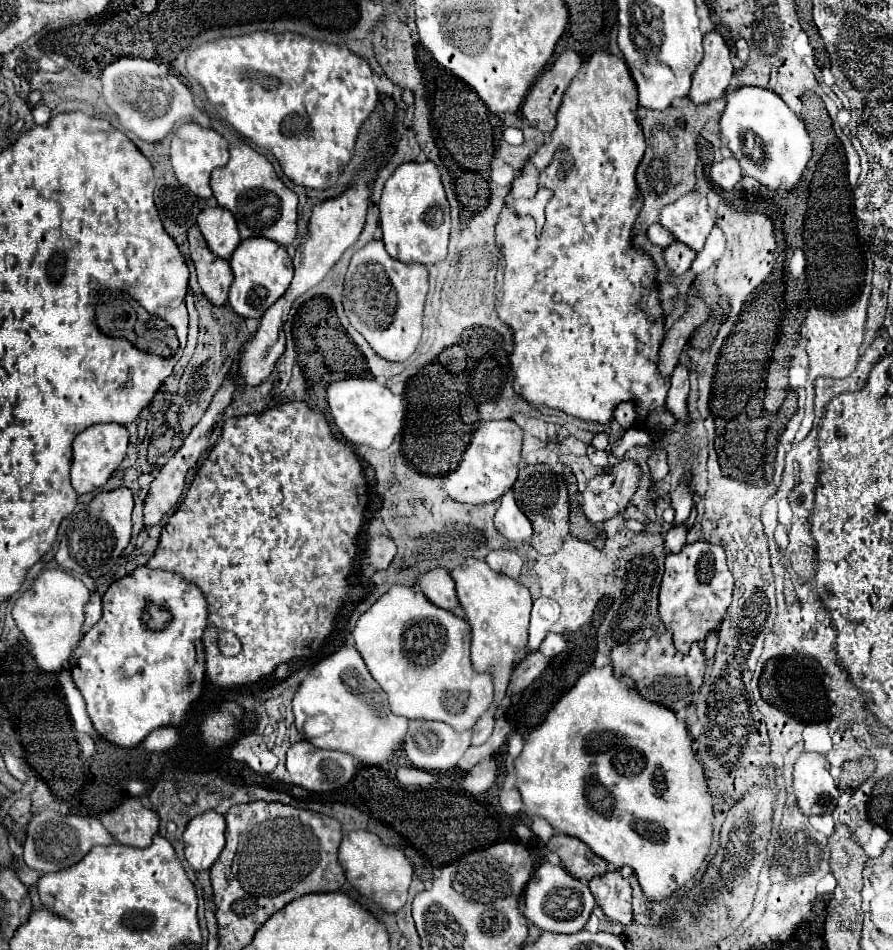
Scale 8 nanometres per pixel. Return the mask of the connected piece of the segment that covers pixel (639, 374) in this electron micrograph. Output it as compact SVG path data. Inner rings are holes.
M597 51L591 55L582 65L579 75L571 81L567 93L563 95L563 103L559 107L559 119L557 119L557 127L551 133L551 141L545 145L549 147L549 155L541 155L541 147L535 151L535 155L531 155L527 159L527 163L521 169L521 175L513 181L507 203L511 203L515 197L533 197L537 193L539 187L547 187L553 191L553 199L547 205L547 223L543 227L541 237L537 239L535 235L535 223L527 217L527 219L519 219L513 215L513 211L503 209L497 225L495 225L495 243L501 251L499 257L499 265L497 265L497 275L495 275L495 311L497 317L513 331L513 353L509 357L511 369L513 369L513 389L515 393L525 399L529 405L533 407L549 407L549 409L559 409L571 417L577 417L581 421L593 421L593 423L601 423L601 425L609 425L613 421L613 409L619 403L631 401L635 405L635 425L637 429L645 431L645 433L669 433L675 425L675 417L673 413L669 413L669 409L665 407L665 399L667 399L667 391L669 391L669 379L663 377L657 369L659 365L659 347L665 335L665 317L663 317L663 307L659 301L659 289L657 289L657 267L655 261L651 259L649 253L645 251L637 251L637 247L633 247L631 243L631 229L633 223L641 211L641 195L637 195L637 183L635 183L635 171L637 165L645 153L645 137L643 131L635 119L635 111L637 111L637 87L627 71L627 65L621 57L615 57L611 53L605 51Z

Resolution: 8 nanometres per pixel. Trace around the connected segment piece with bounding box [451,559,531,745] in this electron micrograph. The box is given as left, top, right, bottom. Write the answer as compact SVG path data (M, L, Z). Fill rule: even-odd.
M467 559L459 567L451 571L451 577L457 585L459 603L467 615L467 623L471 625L471 661L477 671L489 671L493 675L494 701L489 709L480 717L473 727L471 745L483 745L495 725L495 712L505 697L507 681L513 673L513 663L521 663L527 653L527 629L529 629L529 613L531 613L531 595L529 589L523 587L515 579L507 579L507 575L495 573L487 567L485 561Z

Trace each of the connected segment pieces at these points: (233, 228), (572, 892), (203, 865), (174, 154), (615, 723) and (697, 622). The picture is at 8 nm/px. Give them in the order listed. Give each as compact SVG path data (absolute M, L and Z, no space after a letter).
M205 207L197 215L197 225L215 255L219 255L221 259L229 259L233 255L241 237L239 237L237 223L229 209Z
M549 861L541 863L535 873L531 875L529 883L525 885L523 891L523 903L525 911L523 915L537 925L541 931L551 931L551 933L577 933L585 927L589 921L589 915L595 907L595 899L589 891L589 887L571 877L561 865L551 865Z
M205 811L187 823L183 833L185 859L195 871L209 869L225 847L225 817Z
M195 121L185 123L175 131L175 137L171 141L171 165L175 169L179 183L189 187L195 195L205 197L205 199L209 199L213 195L211 187L209 187L211 171L217 167L223 167L227 161L229 161L229 143L217 131L205 129Z
M591 667L589 671L585 671L577 683L557 701L557 705L547 713L547 719L535 727L529 737L525 739L523 751L515 761L515 773L517 773L517 789L523 797L523 805L525 805L525 813L531 817L543 817L551 823L551 827L559 833L571 835L581 839L583 843L589 845L589 849L599 855L601 859L605 859L609 865L613 865L617 871L625 865L629 865L633 869L633 873L637 875L637 881L643 889L643 895L649 903L663 903L669 895L673 895L679 887L683 887L703 865L709 847L713 843L713 805L715 805L715 797L709 789L709 783L705 779L705 767L697 761L695 753L693 753L693 739L689 737L687 731L687 723L677 719L673 711L669 711L667 707L661 707L659 703L649 703L645 699L641 699L641 695L637 695L635 691L635 683L629 677L615 677L613 667Z
M707 541L683 545L679 553L667 555L659 591L659 613L667 631L673 635L679 653L689 653L691 643L703 643L707 633L721 625L733 593L733 575L727 571L725 551Z

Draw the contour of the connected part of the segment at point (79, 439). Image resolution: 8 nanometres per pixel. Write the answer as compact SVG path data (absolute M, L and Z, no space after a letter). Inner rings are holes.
M91 425L79 433L73 441L73 465L71 465L71 483L73 489L83 495L91 493L97 487L103 487L111 473L121 465L129 445L129 431L123 425Z

